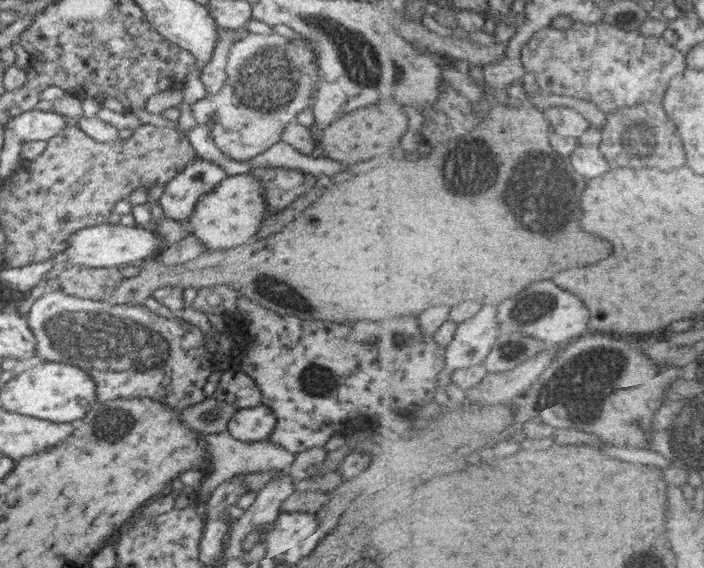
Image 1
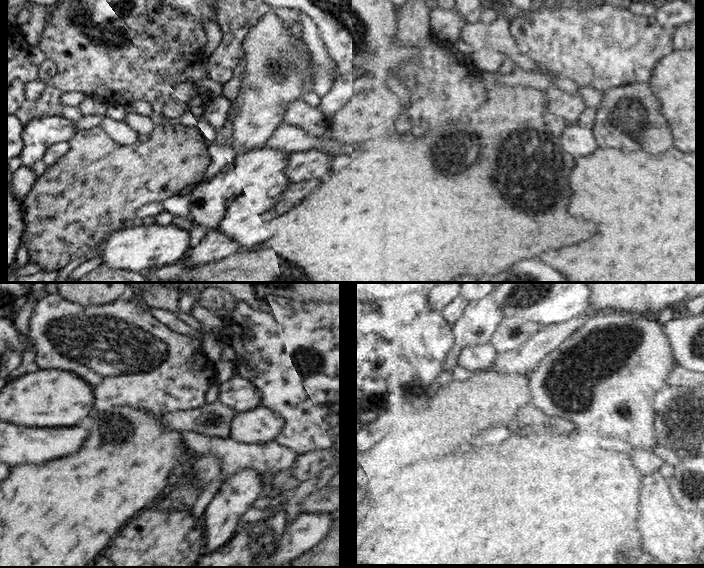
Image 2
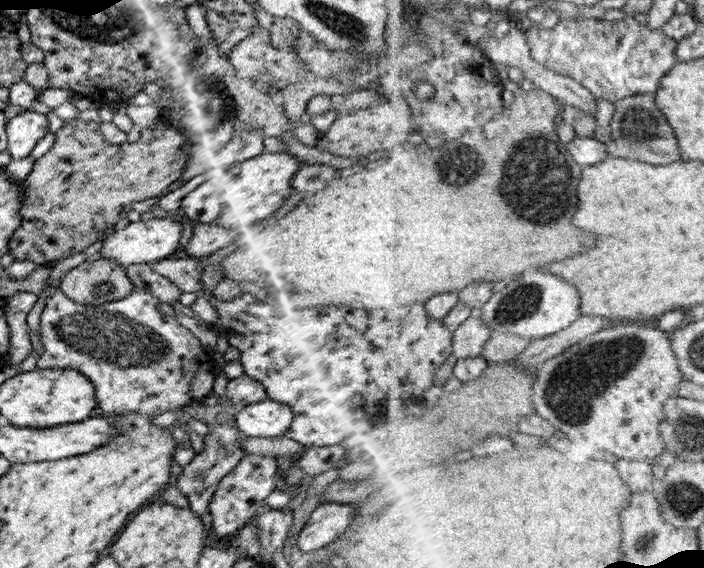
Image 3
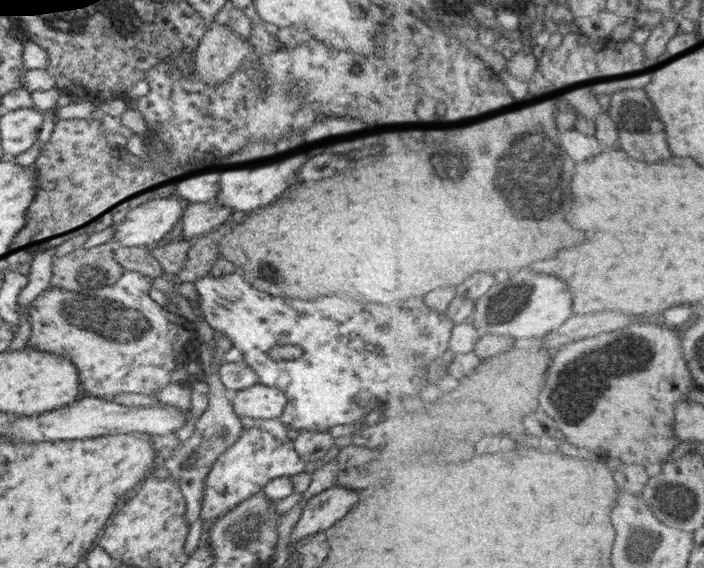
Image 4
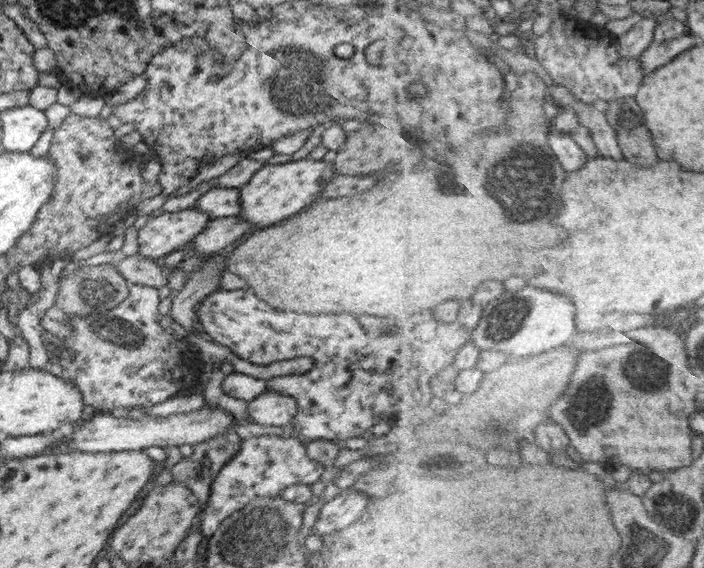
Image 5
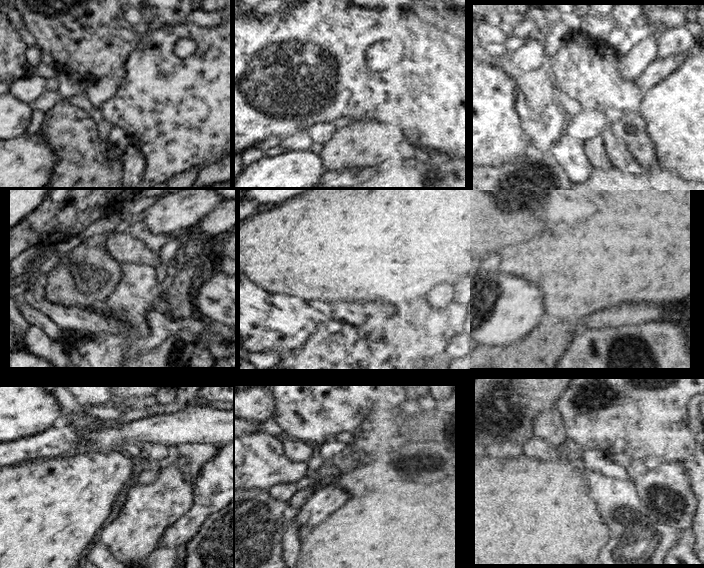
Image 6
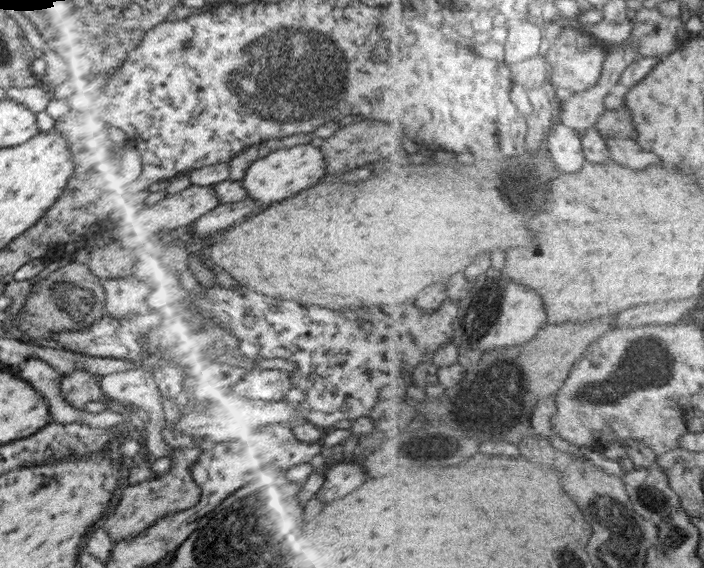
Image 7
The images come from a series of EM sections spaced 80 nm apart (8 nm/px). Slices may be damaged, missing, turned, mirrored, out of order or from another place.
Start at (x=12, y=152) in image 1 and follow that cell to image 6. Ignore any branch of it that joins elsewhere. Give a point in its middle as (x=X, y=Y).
(x=5, y=118)

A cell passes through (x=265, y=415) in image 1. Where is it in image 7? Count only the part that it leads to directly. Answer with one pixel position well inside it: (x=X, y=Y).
(x=261, y=384)

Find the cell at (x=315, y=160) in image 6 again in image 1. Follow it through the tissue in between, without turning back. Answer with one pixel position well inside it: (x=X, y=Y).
(x=223, y=220)

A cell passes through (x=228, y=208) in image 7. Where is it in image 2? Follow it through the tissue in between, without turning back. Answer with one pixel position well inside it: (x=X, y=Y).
(x=214, y=247)

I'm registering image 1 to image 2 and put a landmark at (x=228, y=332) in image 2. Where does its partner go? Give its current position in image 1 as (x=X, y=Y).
(x=224, y=328)

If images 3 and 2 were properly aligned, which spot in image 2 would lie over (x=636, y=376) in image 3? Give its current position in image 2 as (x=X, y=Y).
(x=637, y=364)

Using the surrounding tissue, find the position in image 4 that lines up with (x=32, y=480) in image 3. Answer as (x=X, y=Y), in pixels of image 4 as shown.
(x=26, y=465)

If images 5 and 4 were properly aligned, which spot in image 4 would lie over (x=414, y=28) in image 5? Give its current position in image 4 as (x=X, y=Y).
(x=426, y=47)

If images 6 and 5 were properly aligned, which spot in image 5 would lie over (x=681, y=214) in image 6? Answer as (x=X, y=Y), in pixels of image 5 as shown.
(x=687, y=220)

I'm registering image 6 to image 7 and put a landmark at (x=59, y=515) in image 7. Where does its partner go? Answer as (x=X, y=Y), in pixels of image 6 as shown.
(x=54, y=516)

